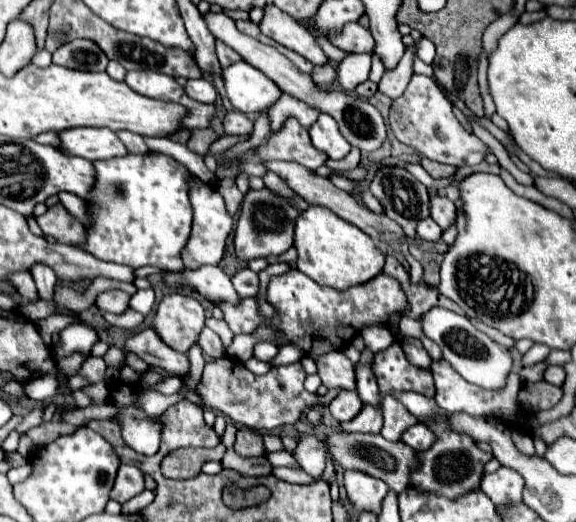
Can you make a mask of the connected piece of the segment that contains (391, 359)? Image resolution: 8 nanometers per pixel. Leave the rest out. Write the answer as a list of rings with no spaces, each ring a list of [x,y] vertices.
[[[393,340],[389,348],[375,354],[373,370],[377,374],[381,396],[401,390],[413,390],[429,398],[435,396],[431,370],[419,370],[417,366],[411,366],[399,340]]]

